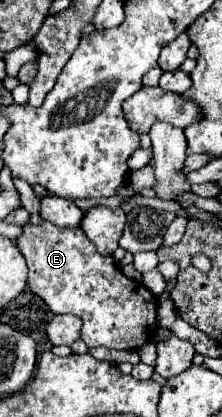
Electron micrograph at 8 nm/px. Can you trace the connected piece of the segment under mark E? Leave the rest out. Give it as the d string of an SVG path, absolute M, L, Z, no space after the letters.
M44 222L40 226L26 224L24 234L16 240L22 246L22 252L28 262L28 288L38 294L54 314L74 314L84 320L82 326L82 340L88 348L104 346L112 350L138 350L144 342L152 340L154 332L158 330L156 322L156 296L142 284L132 278L126 278L120 266L114 262L112 256L102 256L96 252L96 246L88 240L88 236L80 228L58 228L52 222Z

